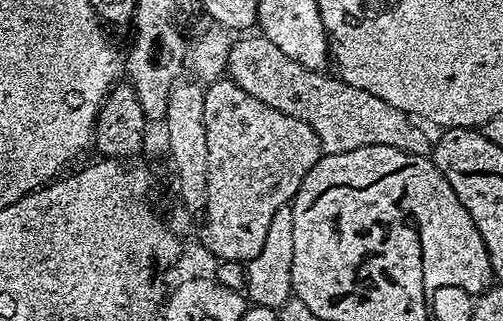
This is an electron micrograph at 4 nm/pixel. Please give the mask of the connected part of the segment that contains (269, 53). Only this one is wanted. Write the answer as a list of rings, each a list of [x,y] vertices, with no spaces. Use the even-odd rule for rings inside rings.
[[[261,33],[234,40],[229,78],[241,85],[249,97],[257,97],[257,101],[265,101],[265,105],[272,109],[308,123],[313,133],[317,133],[323,155],[349,153],[369,145],[389,145],[414,155],[432,154],[432,136],[427,136],[419,128],[422,126],[407,112],[393,109],[389,101],[381,101],[381,97],[373,97],[373,93],[365,93],[365,89],[357,89],[334,74],[309,70],[293,61],[293,57],[285,57],[285,53],[281,53],[281,49]]]

